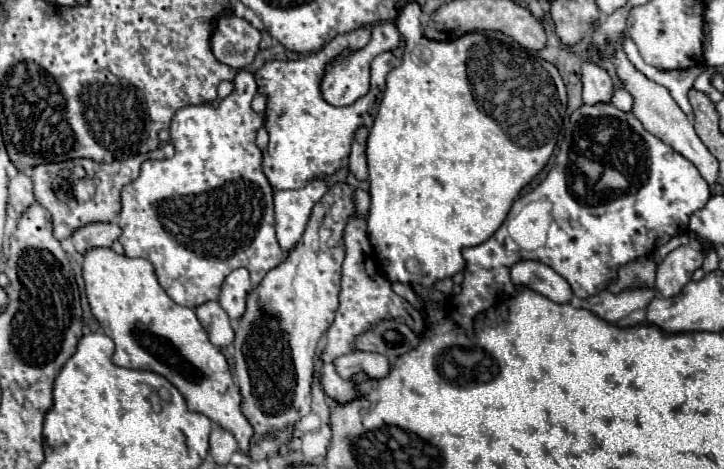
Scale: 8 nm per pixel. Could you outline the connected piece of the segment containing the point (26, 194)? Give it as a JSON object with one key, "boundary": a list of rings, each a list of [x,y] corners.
{"boundary":[[[16,173],[8,181],[8,203],[14,207],[16,213],[22,213],[30,203],[34,203],[32,181],[26,173]]]}

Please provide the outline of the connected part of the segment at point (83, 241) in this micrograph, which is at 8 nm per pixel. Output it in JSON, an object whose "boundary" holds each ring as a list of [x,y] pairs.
{"boundary":[[[88,223],[74,231],[72,241],[78,253],[84,253],[92,247],[110,247],[120,237],[120,227],[112,223]]]}

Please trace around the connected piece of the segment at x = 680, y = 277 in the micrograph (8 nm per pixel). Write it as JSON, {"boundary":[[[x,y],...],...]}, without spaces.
{"boundary":[[[682,245],[666,255],[656,271],[656,289],[662,297],[674,297],[686,283],[692,281],[692,273],[702,267],[704,255],[694,245]]]}

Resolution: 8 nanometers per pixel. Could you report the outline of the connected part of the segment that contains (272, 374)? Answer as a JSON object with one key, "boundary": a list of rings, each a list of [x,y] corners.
{"boundary":[[[346,183],[330,185],[328,193],[314,205],[312,215],[308,219],[306,231],[292,251],[286,253],[286,259],[270,269],[266,277],[248,293],[246,311],[234,323],[234,361],[236,361],[236,377],[242,391],[242,411],[250,419],[256,429],[254,441],[260,435],[270,433],[280,427],[292,427],[302,415],[310,411],[310,383],[314,371],[314,355],[318,341],[334,323],[334,313],[338,309],[340,295],[340,277],[342,277],[342,261],[346,257],[344,245],[344,229],[350,217],[356,215],[354,191]]]}

